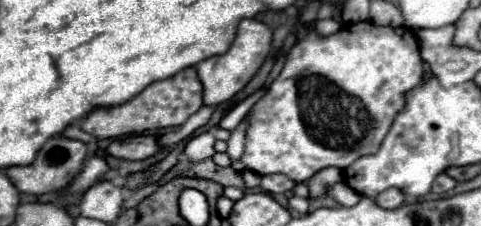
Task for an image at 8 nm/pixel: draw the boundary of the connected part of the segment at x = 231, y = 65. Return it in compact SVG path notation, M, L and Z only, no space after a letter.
M242 19L230 49L224 55L204 59L202 63L196 65L204 85L204 105L220 105L224 101L230 101L254 77L254 73L260 69L270 49L272 49L272 29L258 19Z

